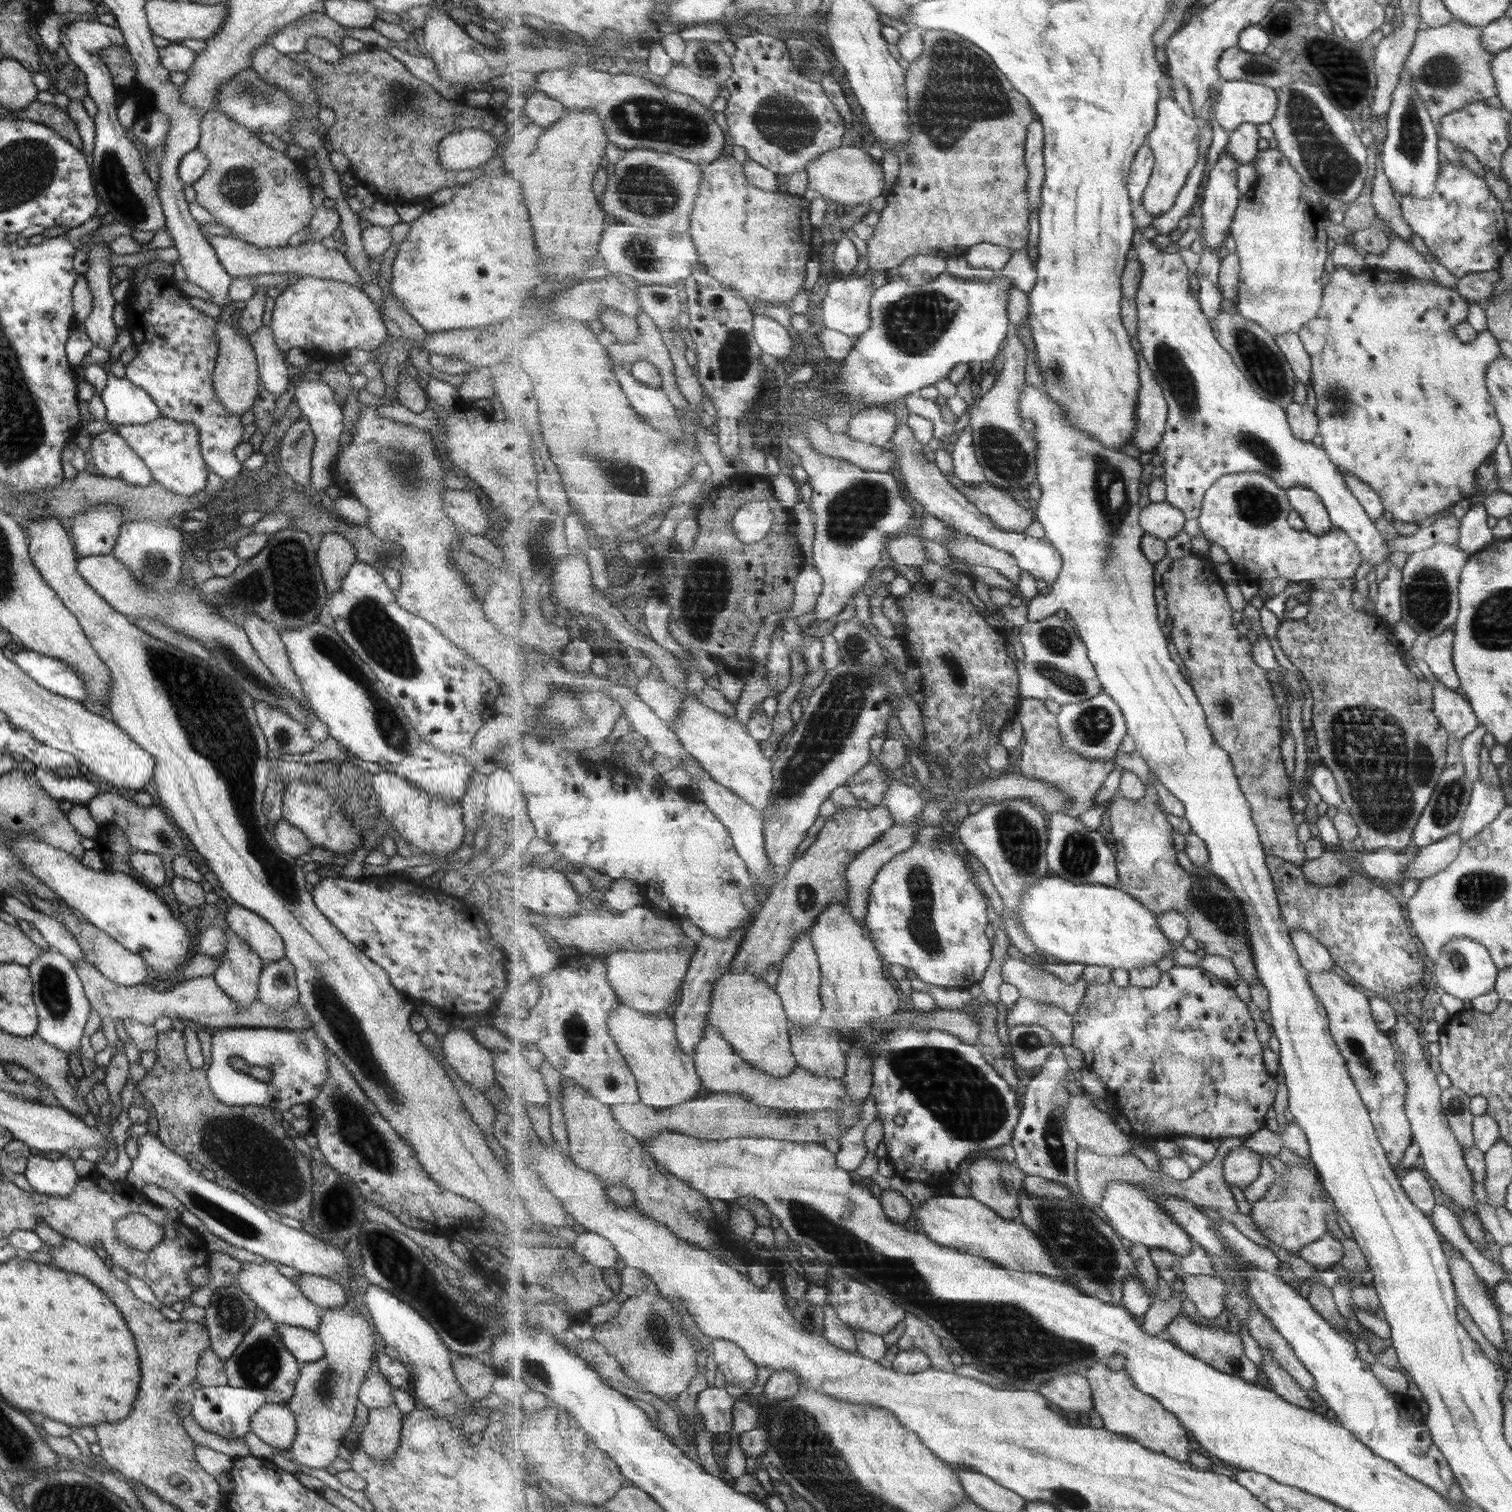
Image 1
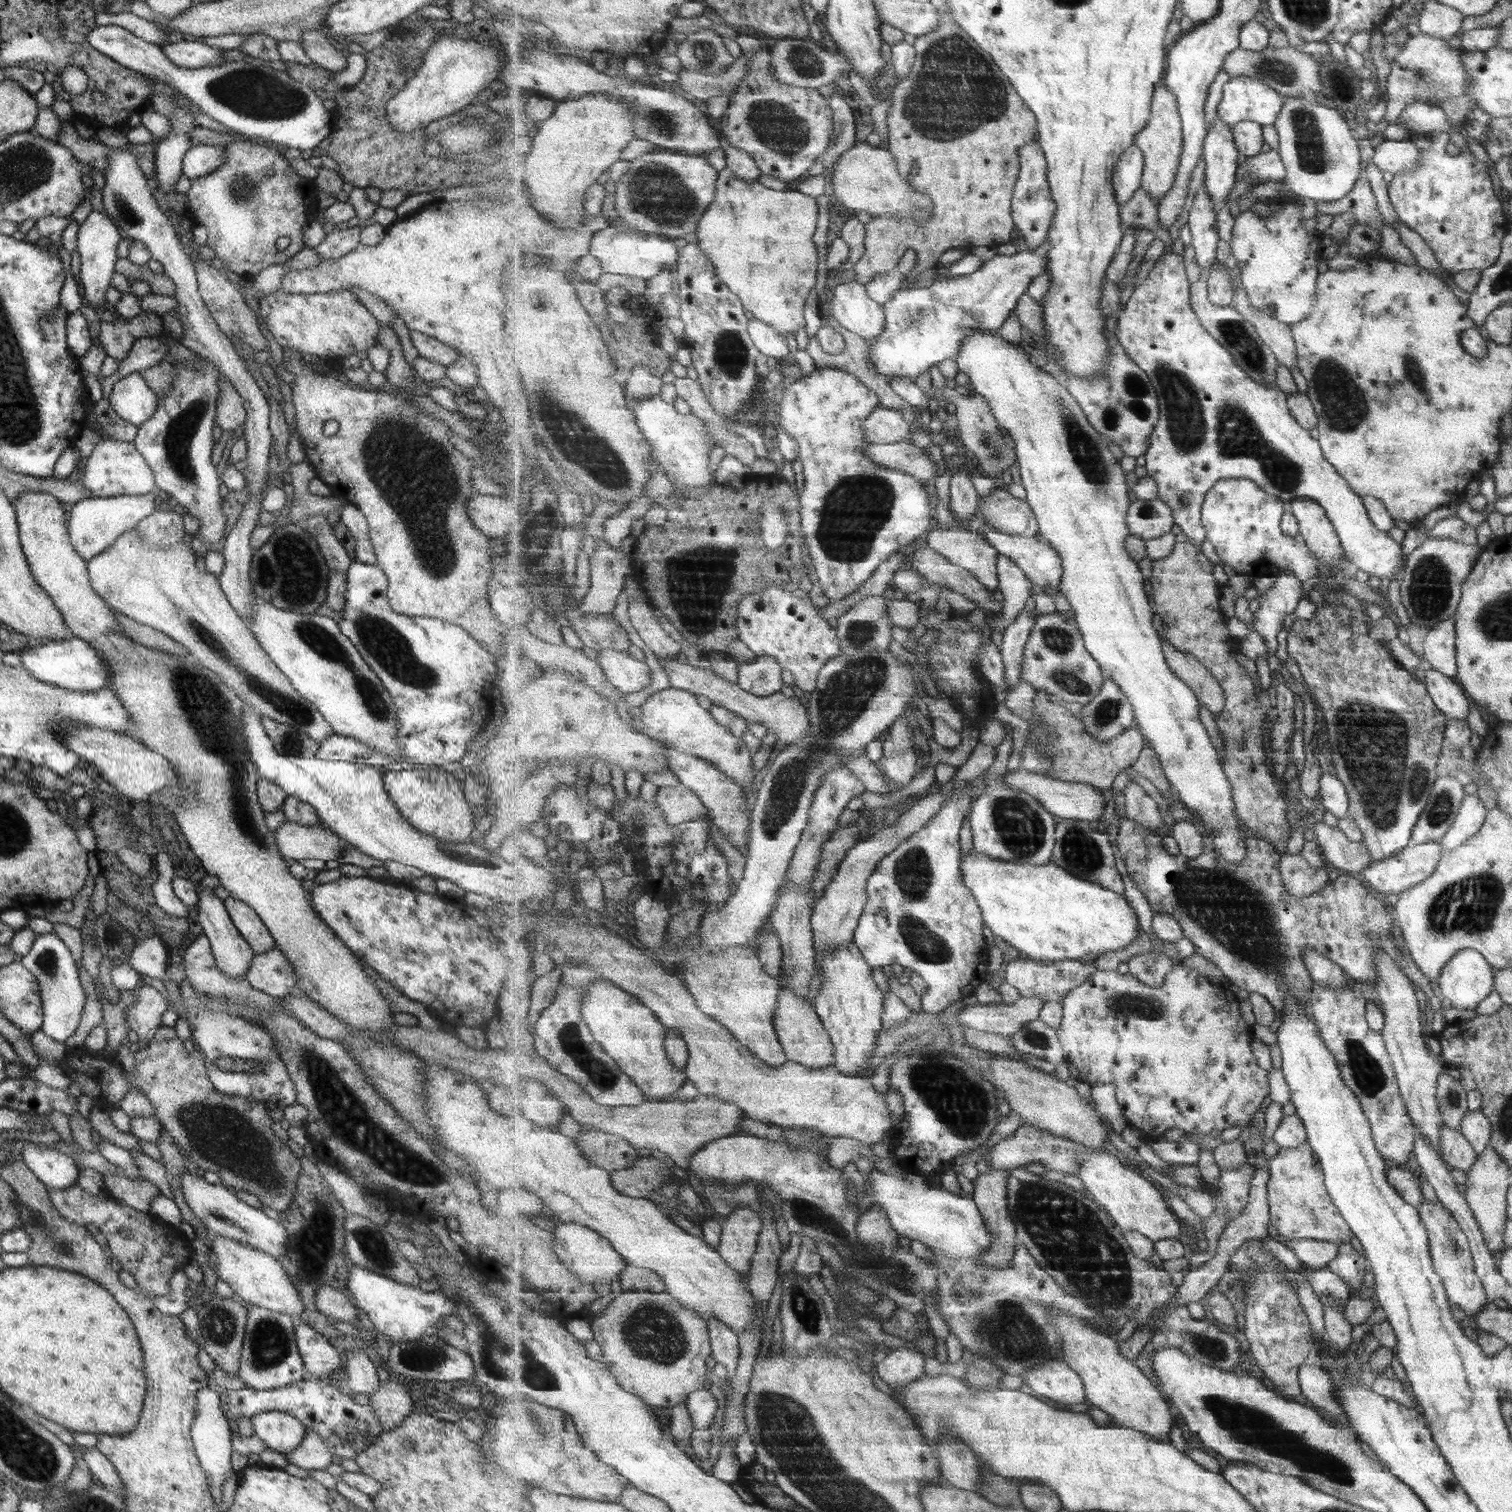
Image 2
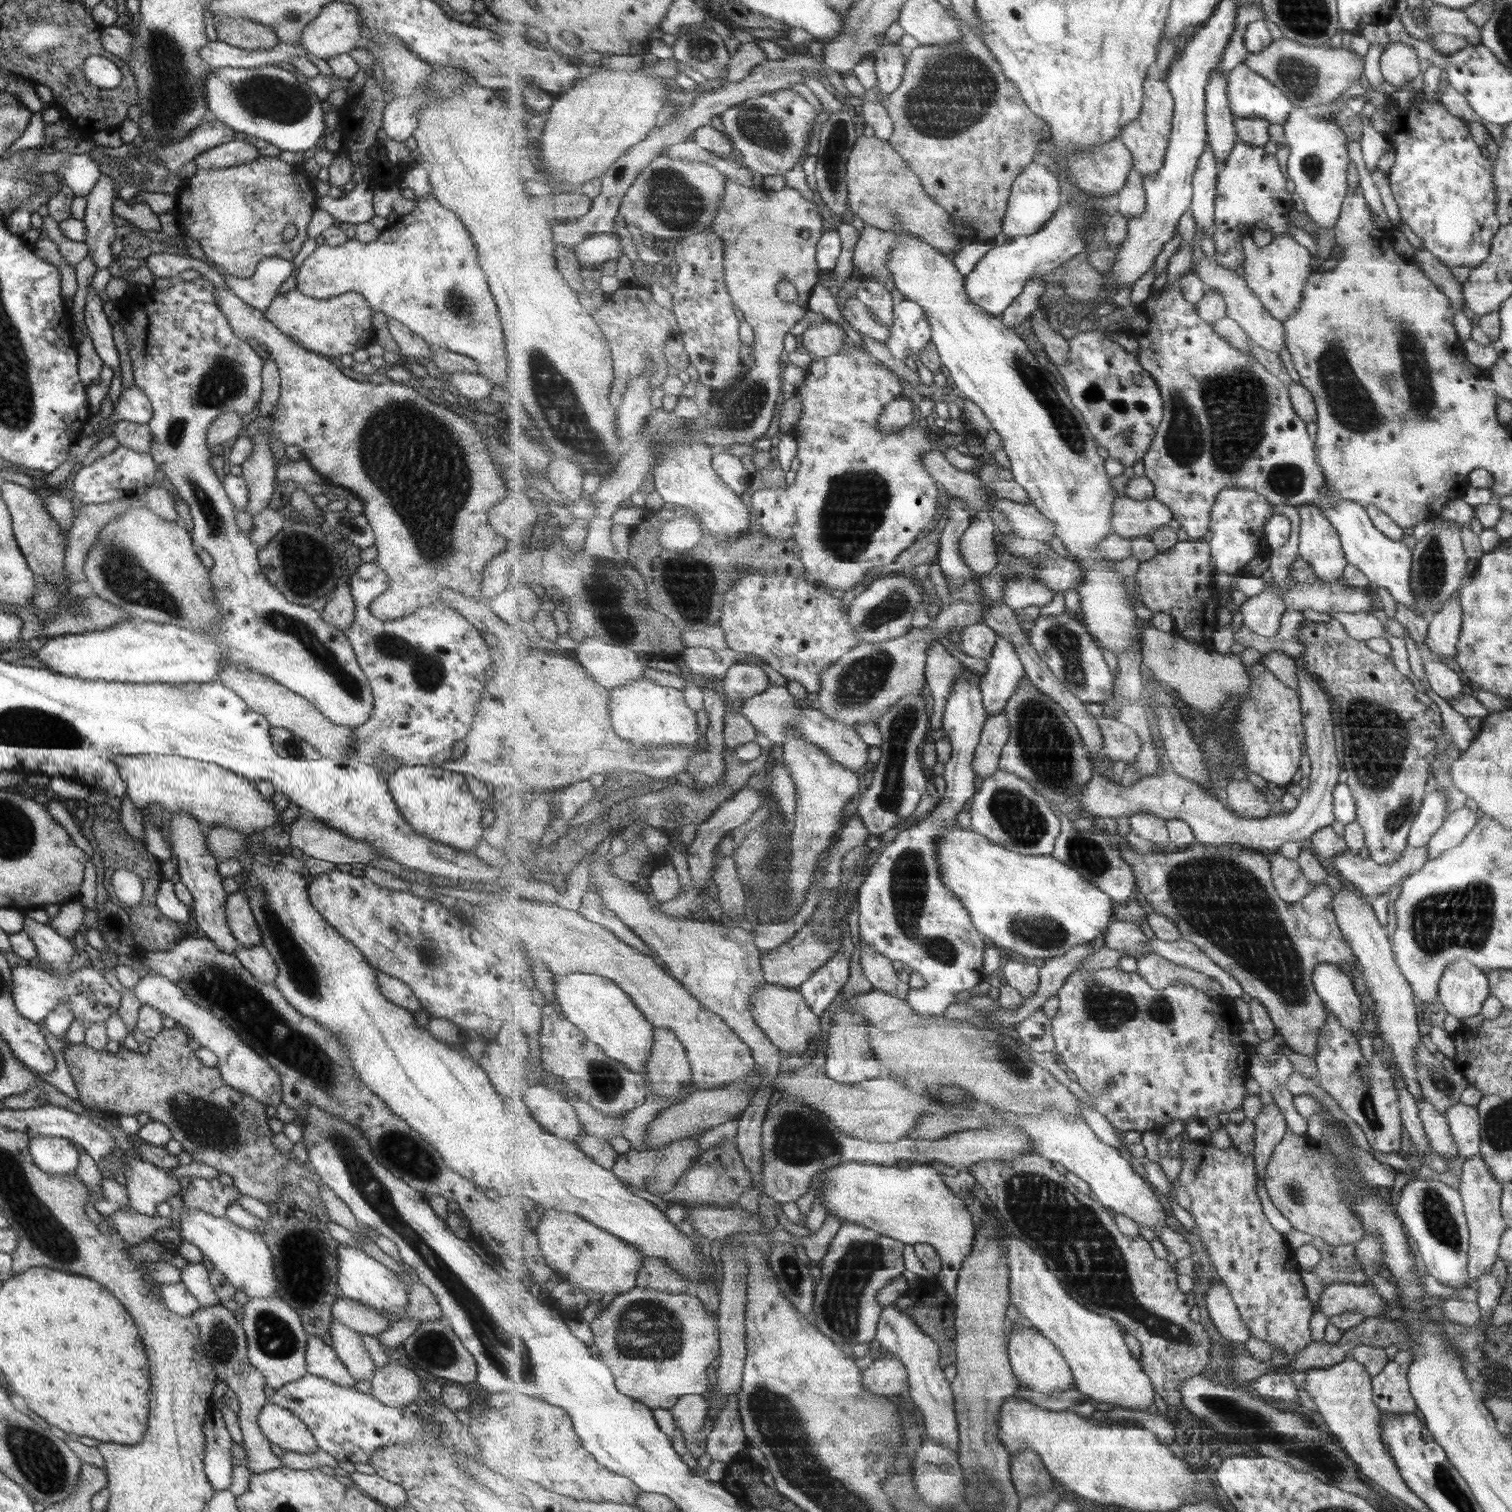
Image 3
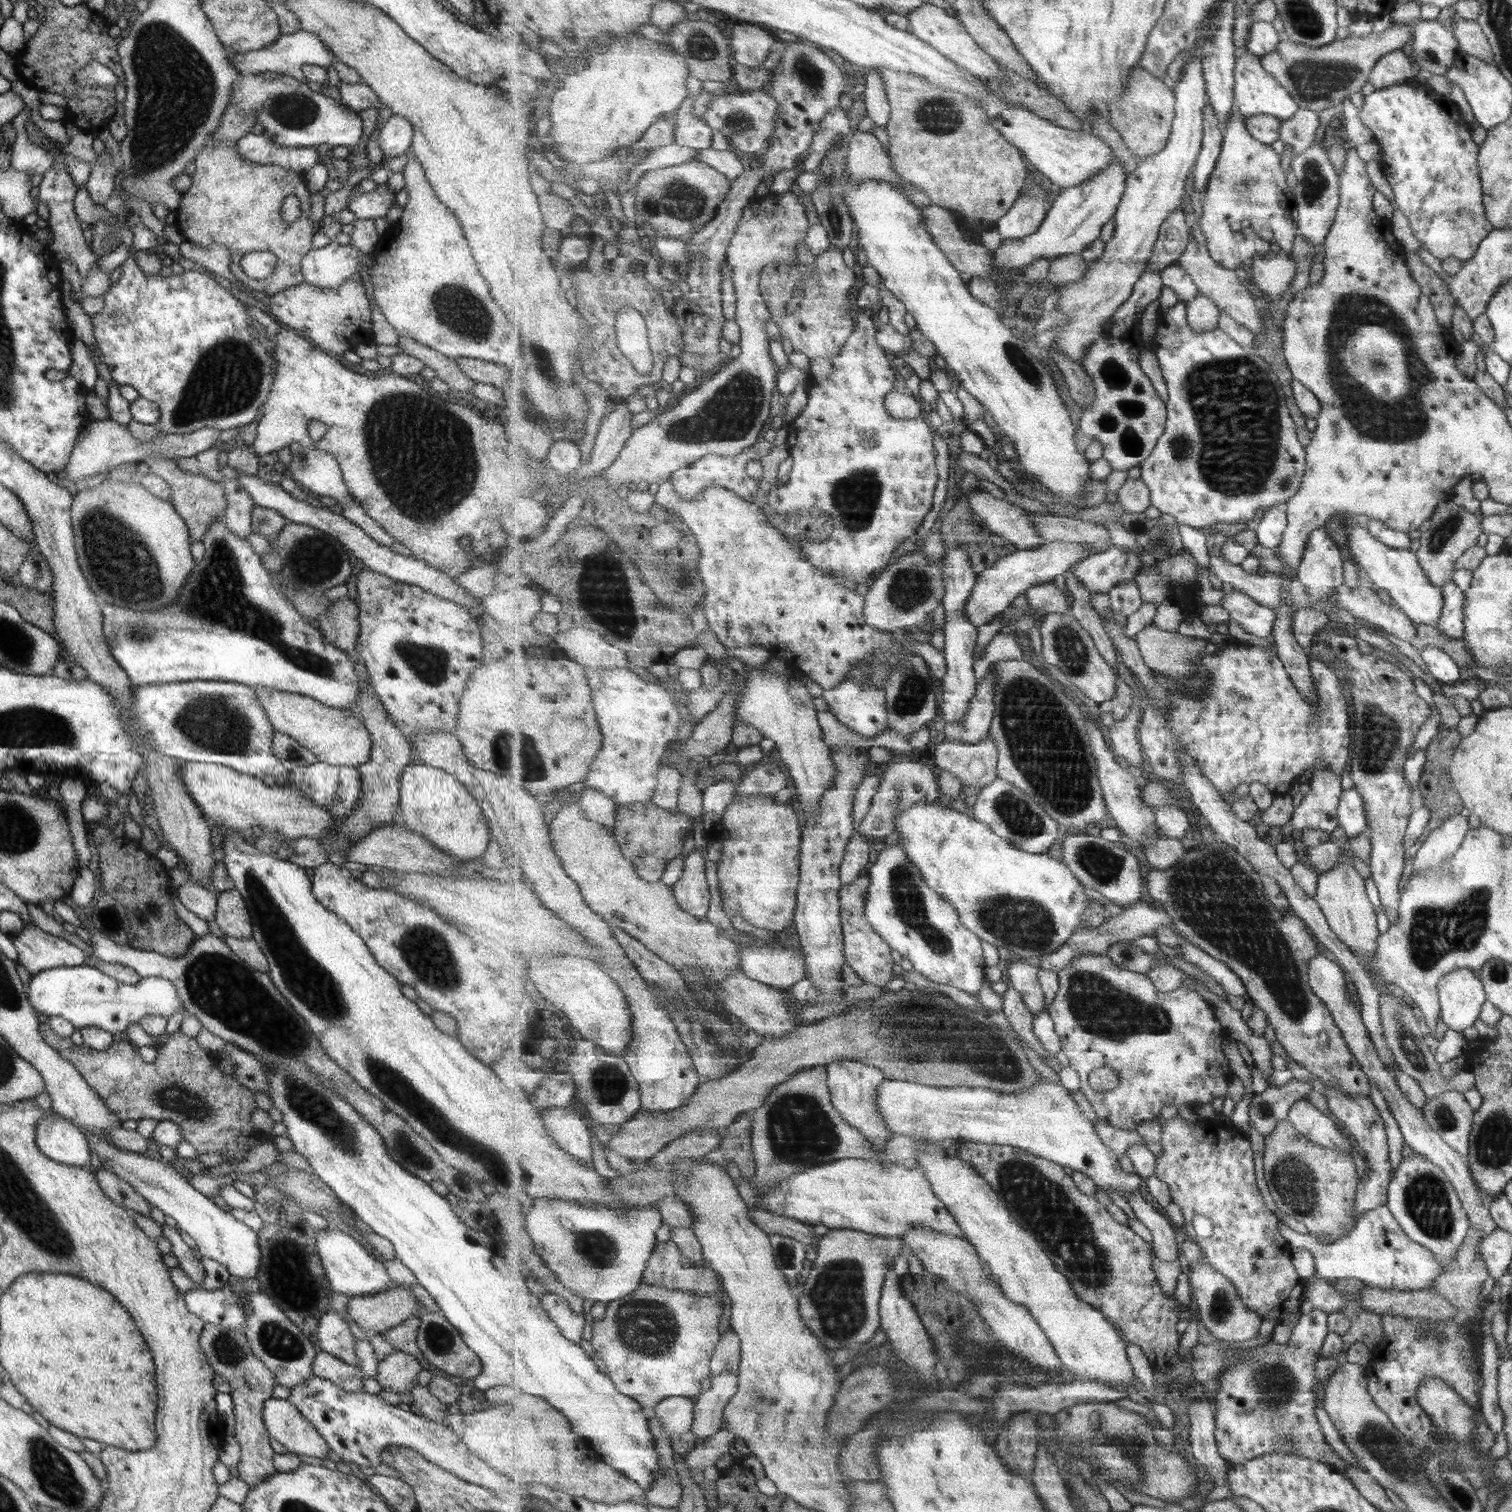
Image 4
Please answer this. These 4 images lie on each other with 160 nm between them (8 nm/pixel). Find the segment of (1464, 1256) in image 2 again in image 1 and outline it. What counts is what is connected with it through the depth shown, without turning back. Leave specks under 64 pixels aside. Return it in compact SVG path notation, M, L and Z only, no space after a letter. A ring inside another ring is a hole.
M1447 1244L1444 1245L1447 1254L1448 1269L1452 1278L1453 1290L1457 1302L1461 1303L1463 1308L1467 1310L1467 1314L1471 1316L1471 1320L1478 1326L1483 1336L1496 1348L1497 1352L1504 1350L1504 1342L1506 1336L1502 1331L1498 1316L1499 1310L1495 1309L1492 1302L1491 1292L1487 1290L1484 1282L1476 1276L1471 1268L1471 1265L1464 1259L1456 1249L1450 1248Z

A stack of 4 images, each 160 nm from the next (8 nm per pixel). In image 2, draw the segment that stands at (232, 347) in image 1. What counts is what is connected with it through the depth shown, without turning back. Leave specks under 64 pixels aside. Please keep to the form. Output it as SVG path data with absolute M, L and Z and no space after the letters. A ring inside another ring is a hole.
M218 374L218 391L216 394L215 420L221 430L240 431L244 422L246 410L242 398L232 387L231 381L224 375Z

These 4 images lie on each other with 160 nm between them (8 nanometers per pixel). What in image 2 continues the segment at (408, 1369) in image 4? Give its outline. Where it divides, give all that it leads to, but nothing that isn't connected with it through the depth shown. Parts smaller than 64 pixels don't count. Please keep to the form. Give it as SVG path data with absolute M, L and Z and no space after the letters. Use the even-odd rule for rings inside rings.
M391 1377L387 1383L380 1382L379 1388L369 1396L368 1405L378 1420L380 1430L391 1430L399 1426L402 1420L412 1412L412 1396L405 1385L396 1383Z

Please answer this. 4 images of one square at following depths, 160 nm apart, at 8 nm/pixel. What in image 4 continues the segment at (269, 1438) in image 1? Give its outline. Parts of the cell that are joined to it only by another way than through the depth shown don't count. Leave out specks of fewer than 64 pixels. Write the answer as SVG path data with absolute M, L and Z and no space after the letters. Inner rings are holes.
M267 1399L262 1406L261 1413L264 1427L268 1437L277 1440L288 1453L318 1459L331 1457L330 1449L326 1447L325 1441L316 1433L315 1428L309 1424L301 1413L287 1399Z

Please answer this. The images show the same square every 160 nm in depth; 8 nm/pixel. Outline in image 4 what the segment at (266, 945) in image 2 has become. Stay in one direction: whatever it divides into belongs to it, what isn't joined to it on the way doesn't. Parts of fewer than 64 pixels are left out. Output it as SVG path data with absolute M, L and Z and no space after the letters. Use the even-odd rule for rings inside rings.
M235 889L216 892L215 924L231 938L250 938L252 924L241 895Z

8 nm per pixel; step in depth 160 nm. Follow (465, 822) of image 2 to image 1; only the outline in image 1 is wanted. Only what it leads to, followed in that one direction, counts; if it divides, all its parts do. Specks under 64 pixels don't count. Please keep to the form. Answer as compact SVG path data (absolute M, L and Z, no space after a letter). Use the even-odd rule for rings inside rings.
M389 771L369 775L369 783L379 813L403 840L418 851L429 856L446 856L449 852L455 852L467 840L459 803L431 798L404 778Z

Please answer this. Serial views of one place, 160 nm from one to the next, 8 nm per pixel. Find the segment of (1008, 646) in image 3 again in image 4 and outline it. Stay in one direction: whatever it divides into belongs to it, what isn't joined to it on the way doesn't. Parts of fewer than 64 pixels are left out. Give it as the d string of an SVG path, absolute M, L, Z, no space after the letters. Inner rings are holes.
M991 671L983 682L979 682L965 719L944 725L945 741L975 745L988 738L995 711L995 671Z

